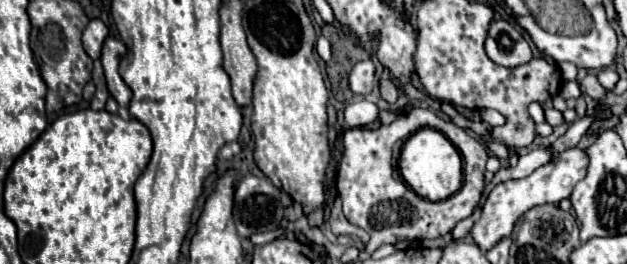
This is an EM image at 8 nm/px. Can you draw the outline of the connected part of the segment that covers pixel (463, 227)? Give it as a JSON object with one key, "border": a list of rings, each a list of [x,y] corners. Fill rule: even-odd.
{"border":[[[478,204],[476,210],[472,212],[472,216],[468,216],[468,218],[464,218],[462,222],[456,224],[456,228],[452,230],[452,238],[462,238],[462,236],[466,236],[478,218],[480,218],[480,204]]]}

